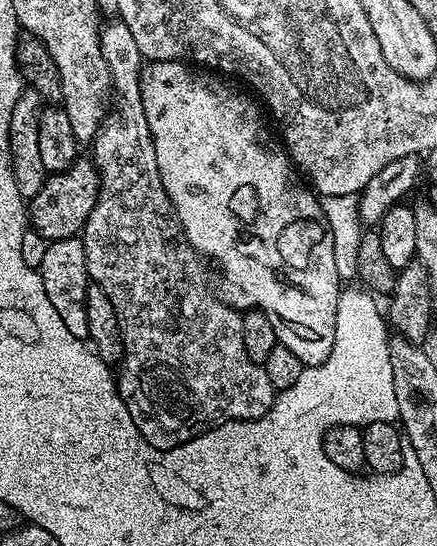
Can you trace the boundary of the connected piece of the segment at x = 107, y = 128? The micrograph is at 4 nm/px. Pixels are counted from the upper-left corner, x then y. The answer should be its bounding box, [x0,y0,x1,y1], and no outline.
[83,20,275,450]

